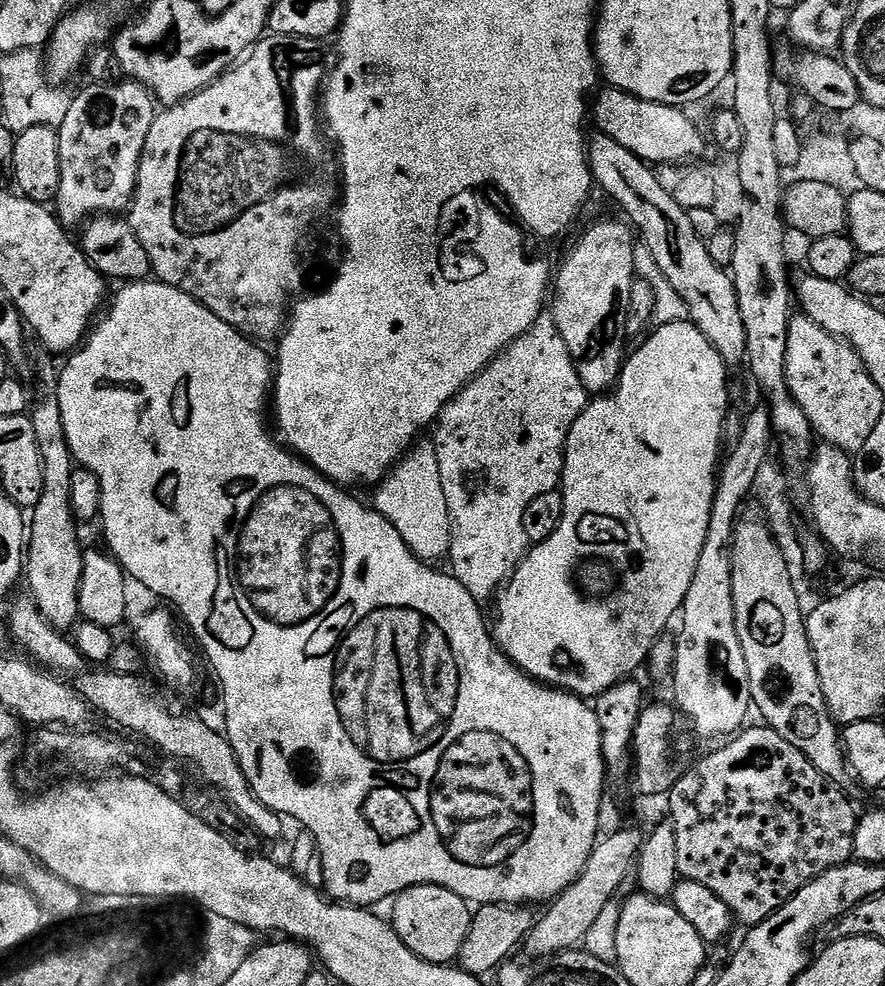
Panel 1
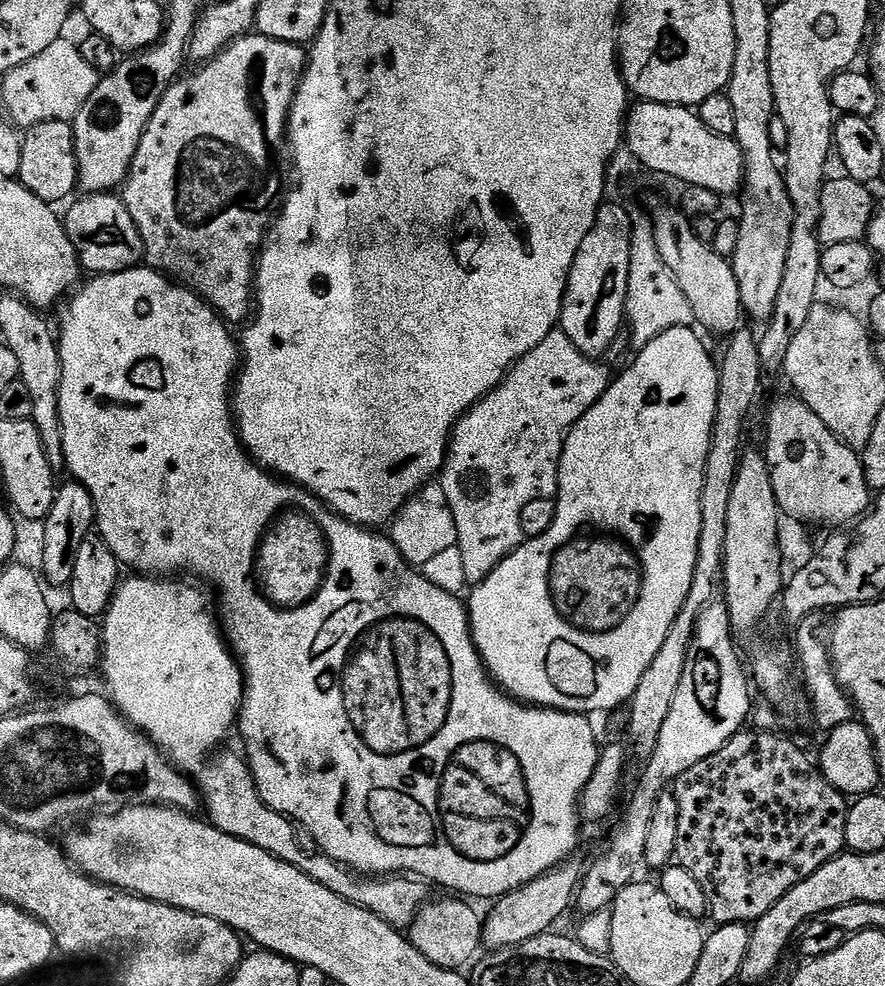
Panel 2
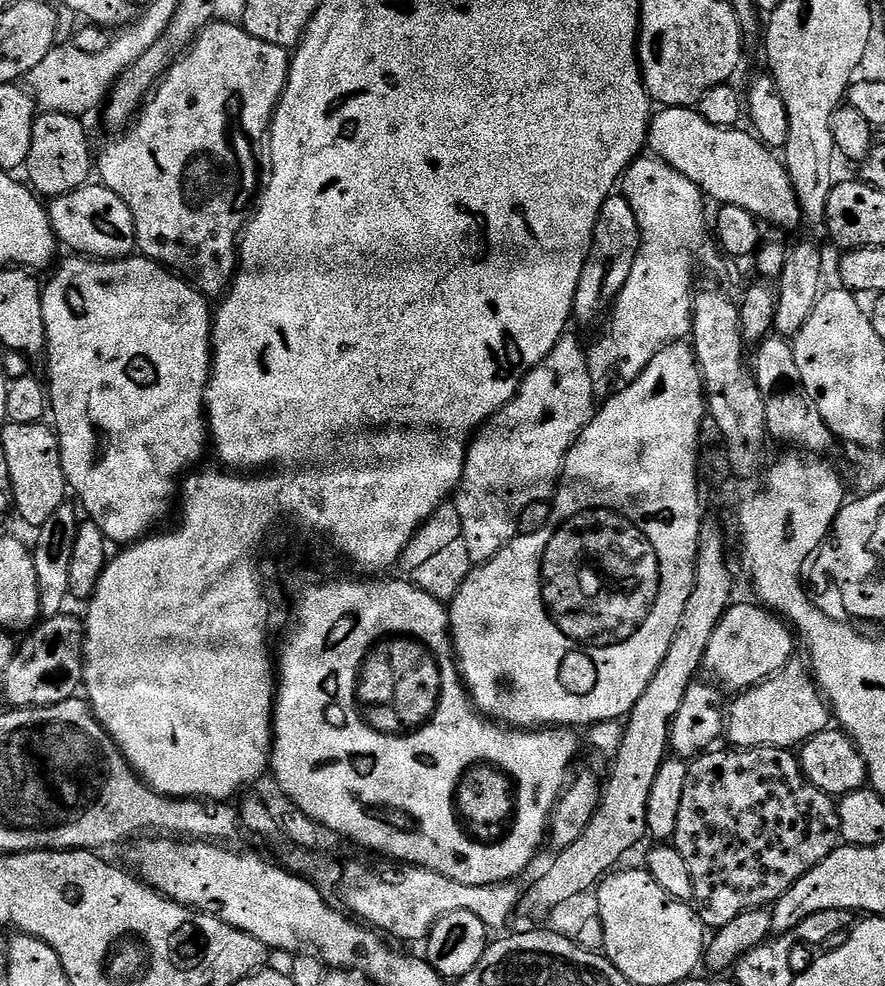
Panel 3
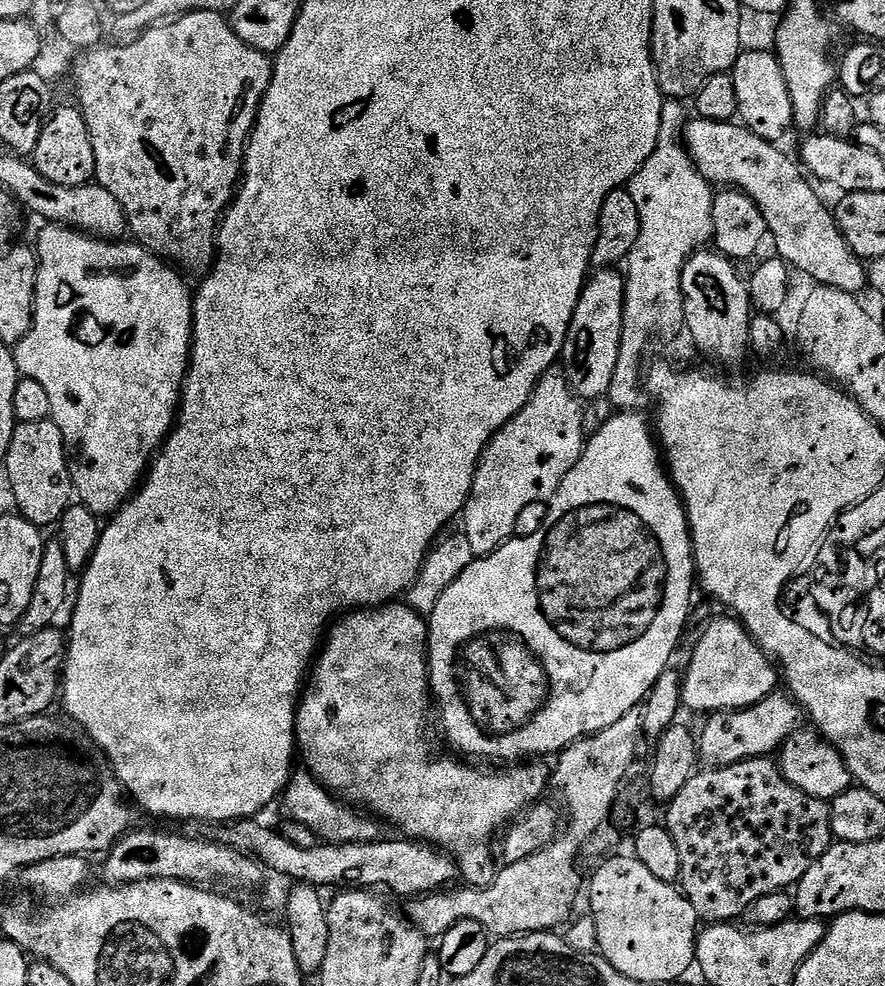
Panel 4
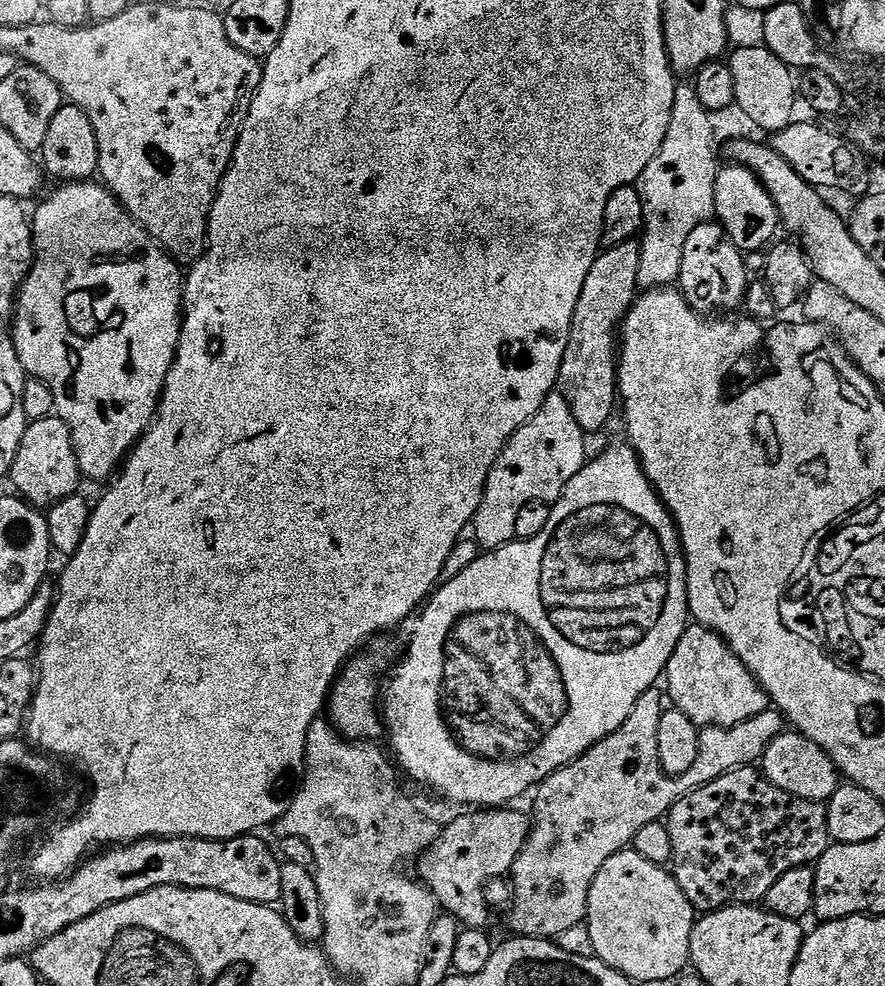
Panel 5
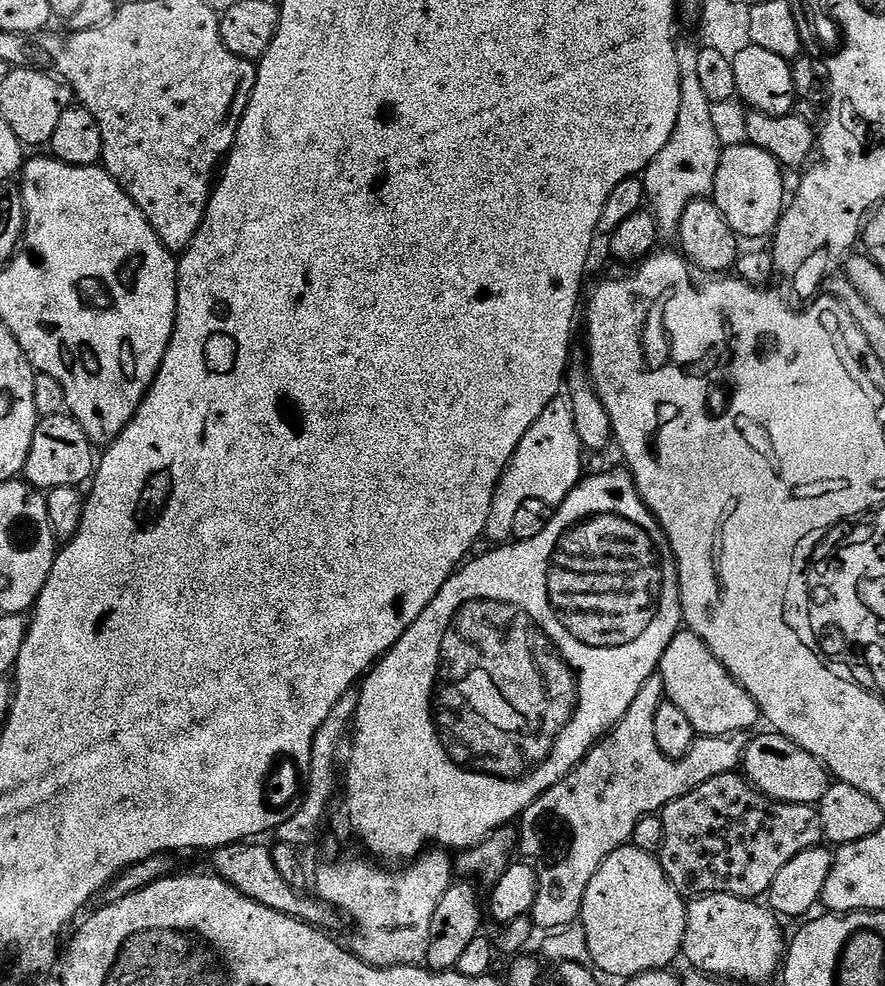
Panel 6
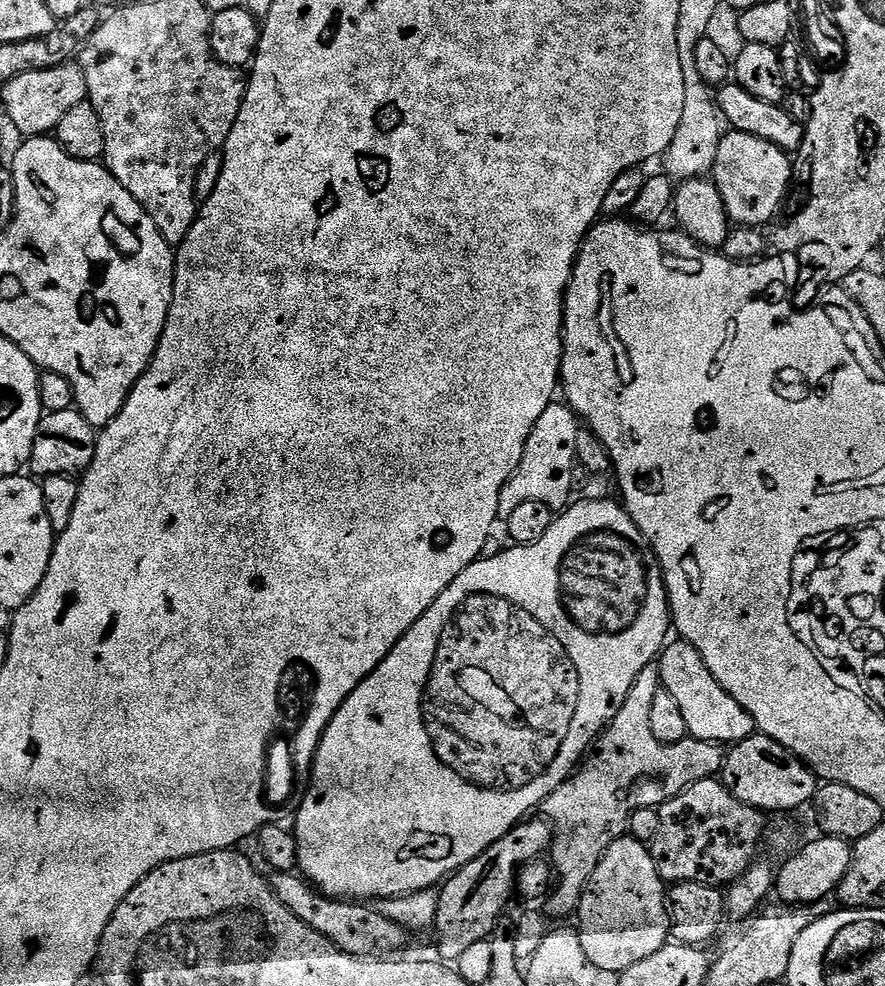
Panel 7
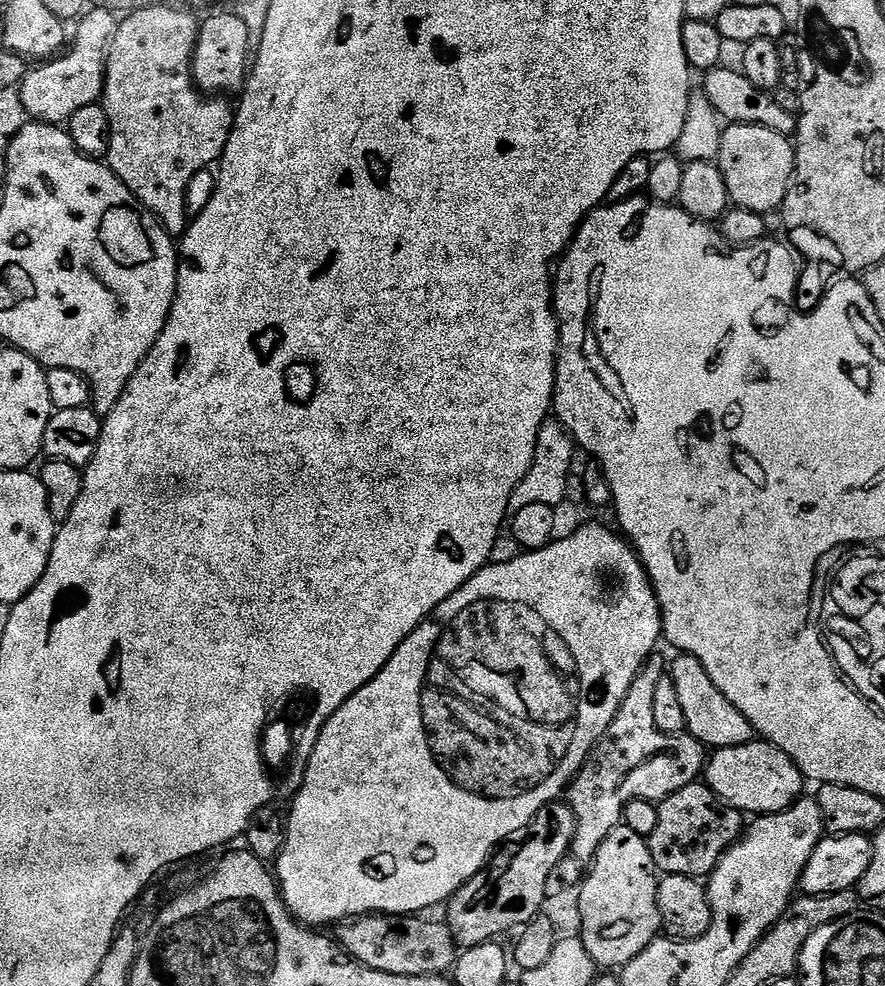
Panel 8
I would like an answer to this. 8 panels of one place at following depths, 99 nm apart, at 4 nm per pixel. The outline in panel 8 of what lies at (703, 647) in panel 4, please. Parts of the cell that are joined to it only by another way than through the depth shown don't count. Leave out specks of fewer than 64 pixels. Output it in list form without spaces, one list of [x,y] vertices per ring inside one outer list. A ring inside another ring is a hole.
[[[687,654],[675,658],[677,660],[670,664],[670,675],[678,690],[682,711],[686,714],[687,735],[693,736],[708,750],[752,743],[754,733],[750,722],[734,706],[734,702],[730,702],[730,698],[726,698],[726,694],[722,694],[714,682],[710,682],[710,674],[706,674],[702,662]]]

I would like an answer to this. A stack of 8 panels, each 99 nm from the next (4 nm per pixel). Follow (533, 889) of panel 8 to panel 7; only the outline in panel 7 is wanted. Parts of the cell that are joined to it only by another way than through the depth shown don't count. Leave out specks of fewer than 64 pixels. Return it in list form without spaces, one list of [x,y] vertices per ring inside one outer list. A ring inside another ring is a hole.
[[[536,818],[525,819],[511,828],[477,860],[462,866],[444,881],[438,892],[438,914],[432,927],[436,932],[441,957],[448,956],[444,958],[455,962],[467,947],[487,939],[503,917],[502,909],[511,902],[512,896],[514,898],[520,869],[532,860],[543,857],[551,849],[551,824],[543,818],[532,819]]]

